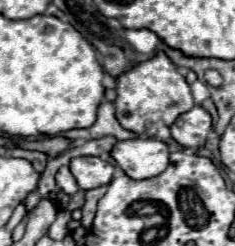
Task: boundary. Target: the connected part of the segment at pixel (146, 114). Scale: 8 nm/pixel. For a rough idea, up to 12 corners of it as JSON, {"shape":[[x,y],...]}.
{"shape":[[164,53],[116,79],[118,123],[154,137],[194,107]]}

